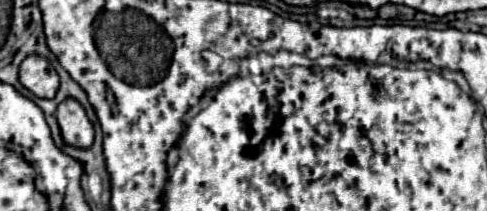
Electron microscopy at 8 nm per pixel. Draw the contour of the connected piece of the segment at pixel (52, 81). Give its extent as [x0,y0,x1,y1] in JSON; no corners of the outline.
[20,55,60,99]

